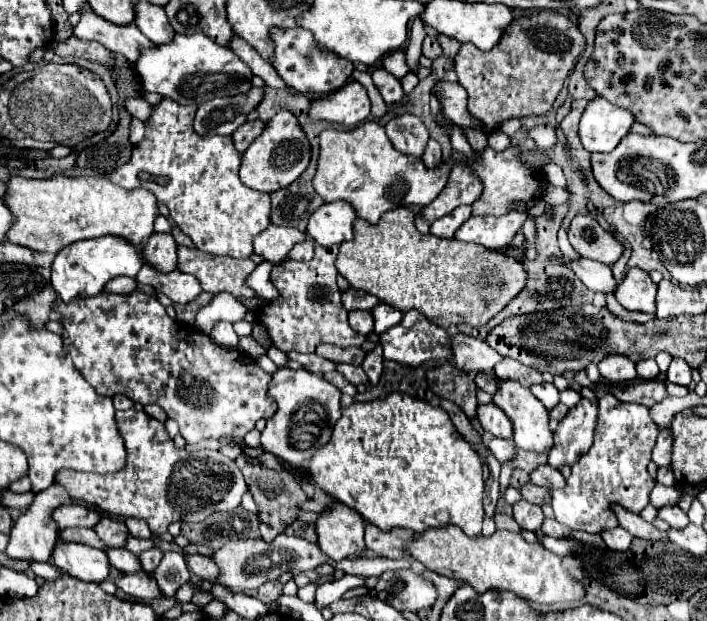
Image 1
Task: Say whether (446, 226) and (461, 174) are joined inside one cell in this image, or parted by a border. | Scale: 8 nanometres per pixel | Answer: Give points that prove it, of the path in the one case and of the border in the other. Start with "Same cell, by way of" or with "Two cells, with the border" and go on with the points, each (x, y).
Two cells, with the border (430, 224), (433, 224), (437, 219), (440, 219), (441, 217), (445, 217), (445, 215), (450, 215), (457, 207), (460, 207), (461, 205), (470, 205)

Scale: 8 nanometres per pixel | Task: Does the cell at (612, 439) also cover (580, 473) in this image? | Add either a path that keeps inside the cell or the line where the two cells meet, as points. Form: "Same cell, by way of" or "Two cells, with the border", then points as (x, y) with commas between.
Same cell, by way of (593, 455)

